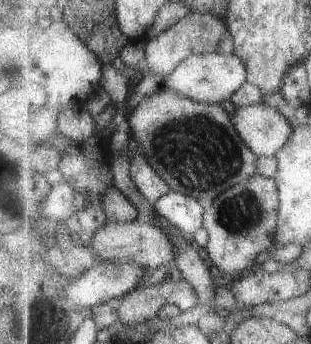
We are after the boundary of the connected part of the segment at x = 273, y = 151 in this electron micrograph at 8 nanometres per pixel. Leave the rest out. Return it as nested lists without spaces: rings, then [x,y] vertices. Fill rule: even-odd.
[[[264,102],[236,107],[232,121],[245,144],[258,157],[277,156],[294,132],[291,122]]]

